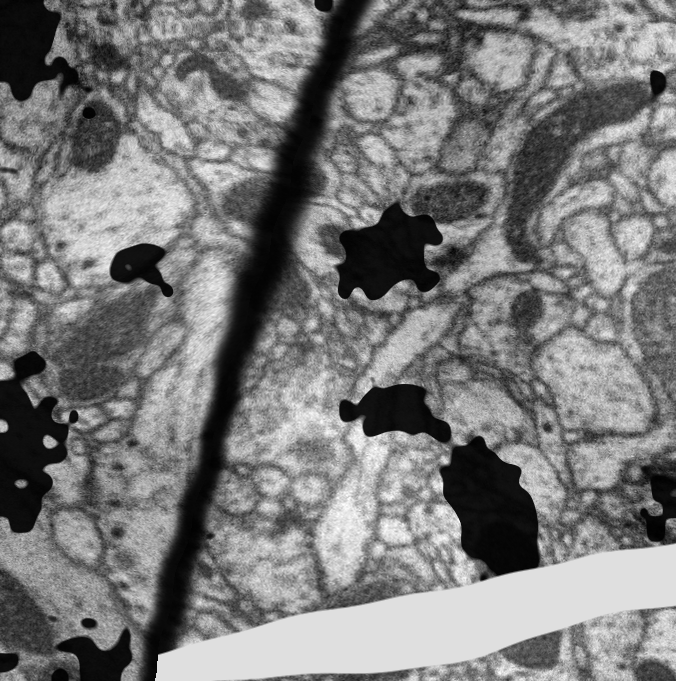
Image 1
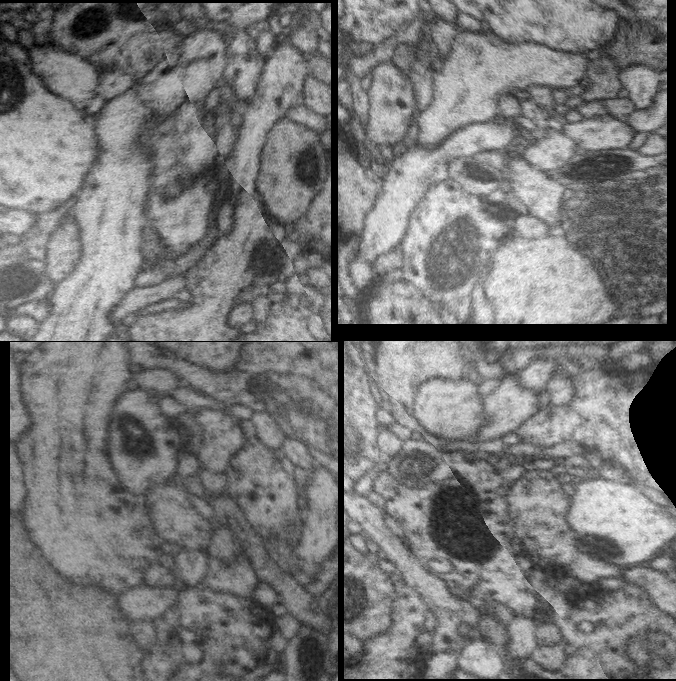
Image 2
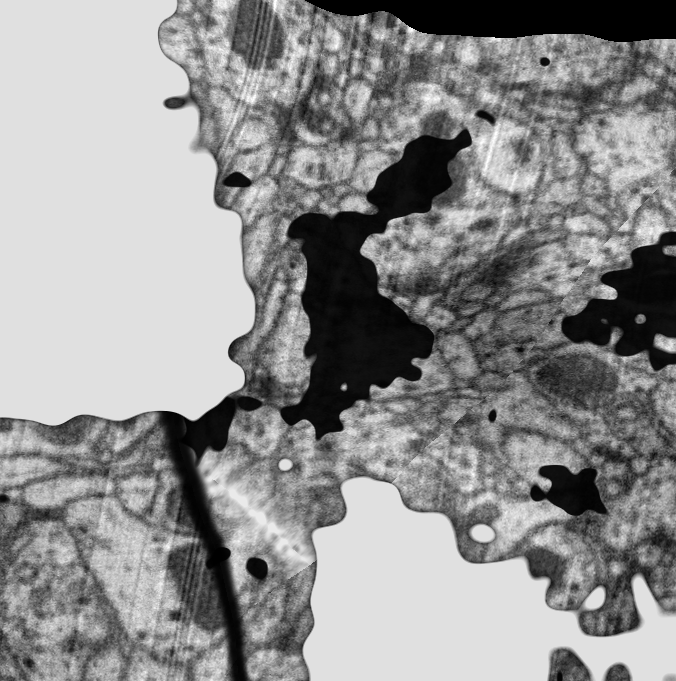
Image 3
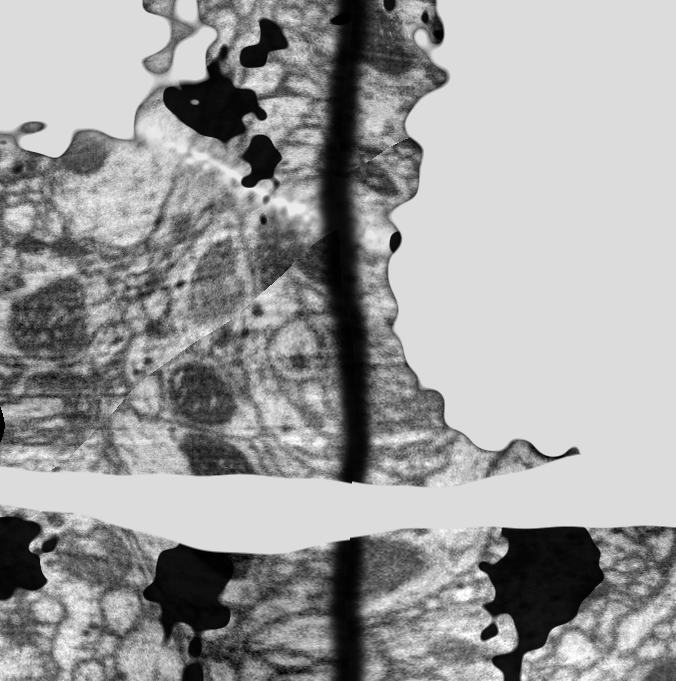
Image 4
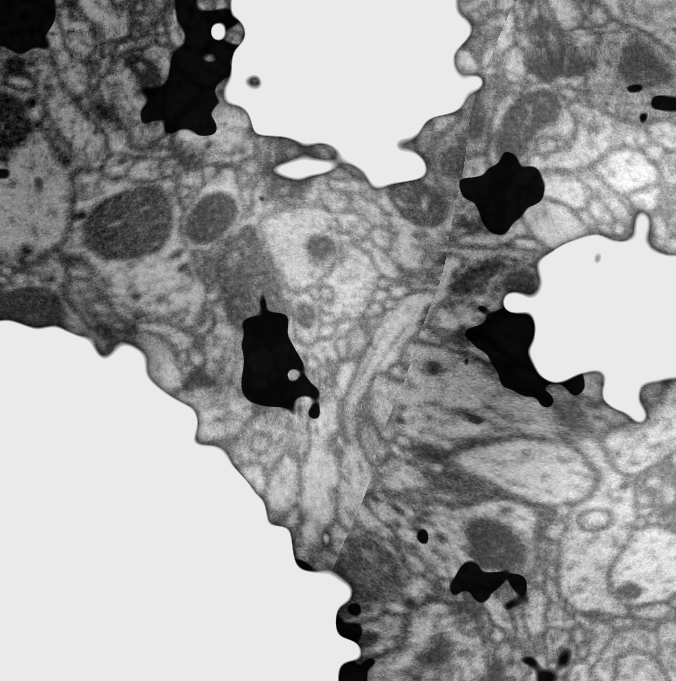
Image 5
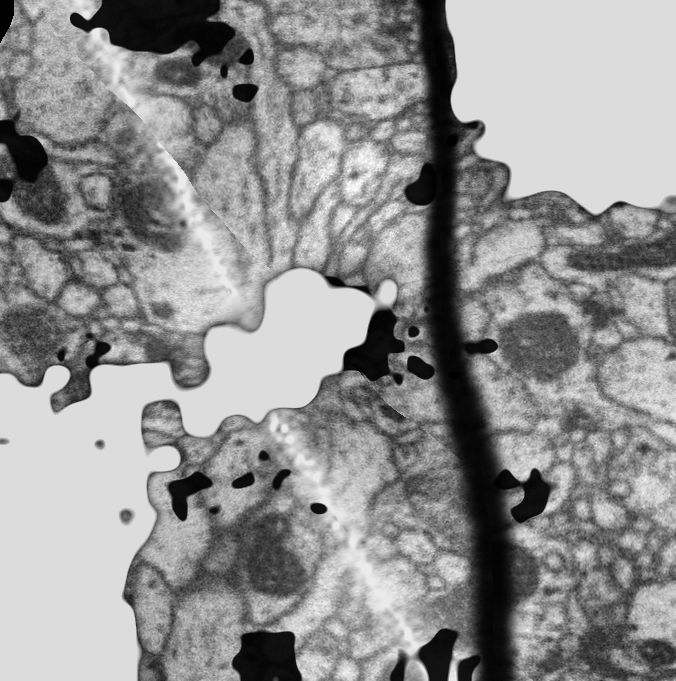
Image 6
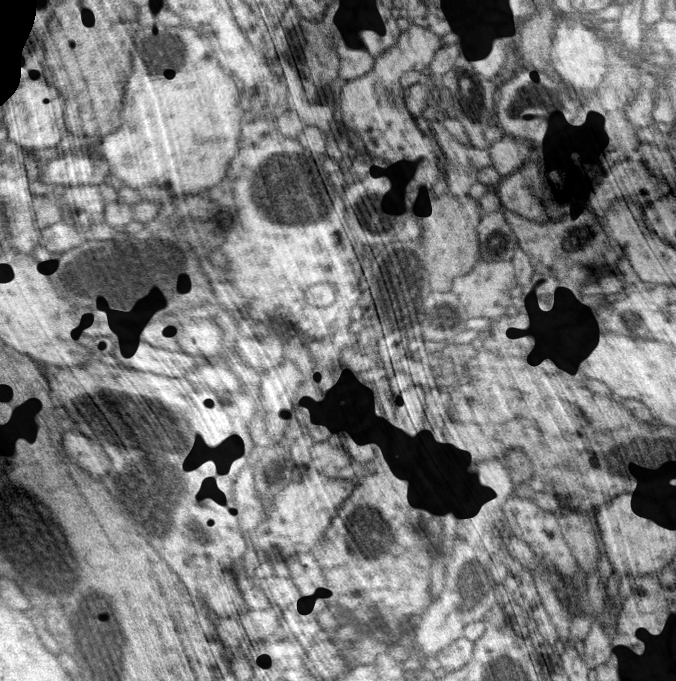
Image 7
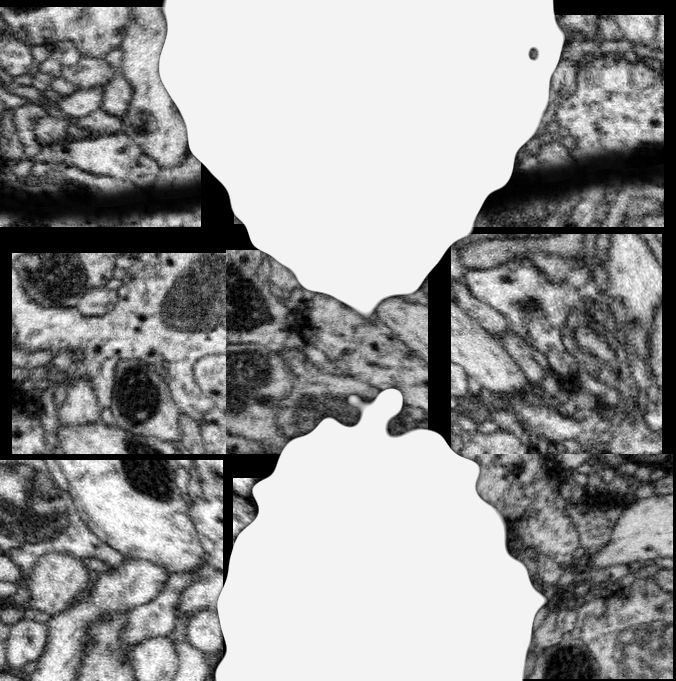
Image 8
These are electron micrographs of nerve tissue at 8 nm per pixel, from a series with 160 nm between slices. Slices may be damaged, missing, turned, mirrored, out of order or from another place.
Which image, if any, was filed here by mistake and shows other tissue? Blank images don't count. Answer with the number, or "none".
none

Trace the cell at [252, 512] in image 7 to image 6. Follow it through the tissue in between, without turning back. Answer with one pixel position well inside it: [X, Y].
[313, 667]

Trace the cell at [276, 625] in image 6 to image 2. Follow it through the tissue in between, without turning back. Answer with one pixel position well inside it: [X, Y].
[191, 336]

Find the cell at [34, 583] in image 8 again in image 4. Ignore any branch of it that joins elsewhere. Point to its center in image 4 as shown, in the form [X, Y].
[122, 607]

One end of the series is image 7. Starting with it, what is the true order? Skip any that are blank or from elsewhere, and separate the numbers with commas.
7, 5, 1, 2, 6, 3, 4, 8

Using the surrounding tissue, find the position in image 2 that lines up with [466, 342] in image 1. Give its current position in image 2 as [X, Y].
[407, 258]

